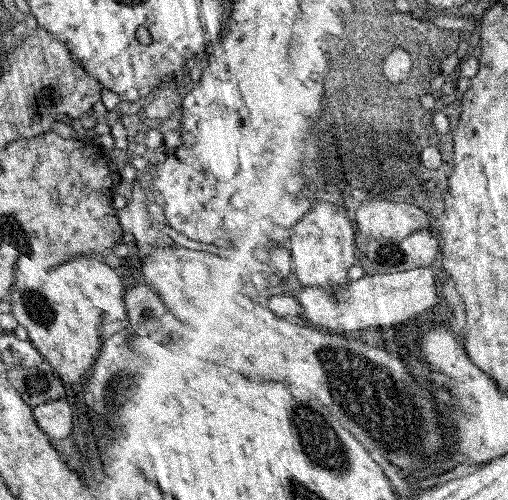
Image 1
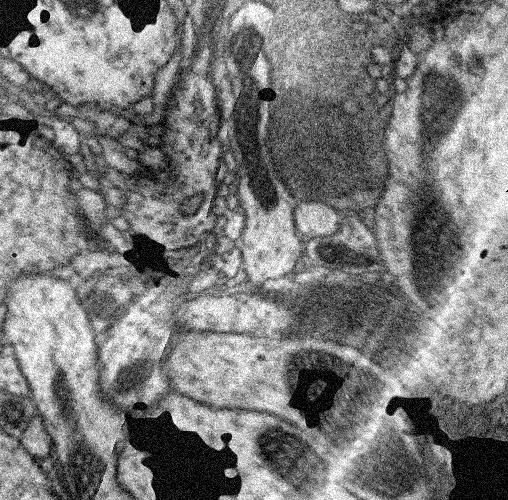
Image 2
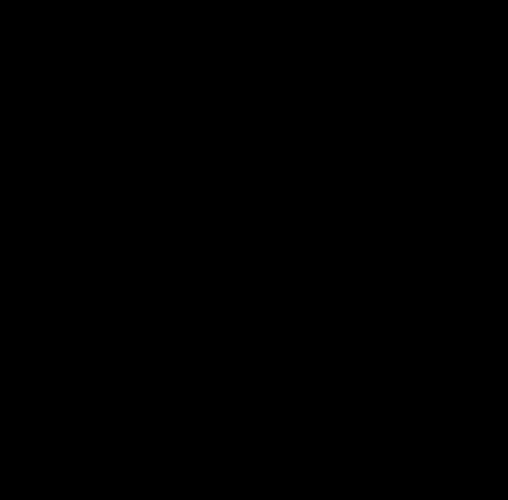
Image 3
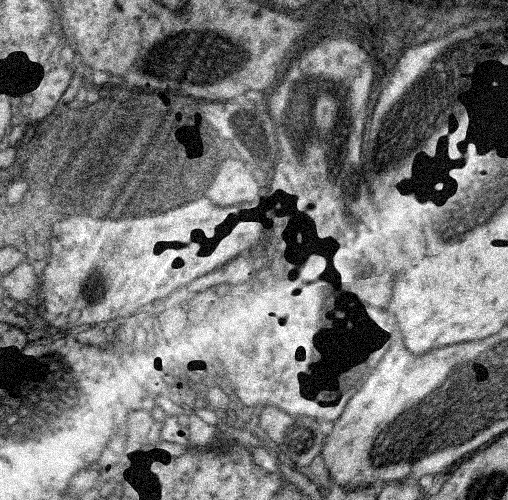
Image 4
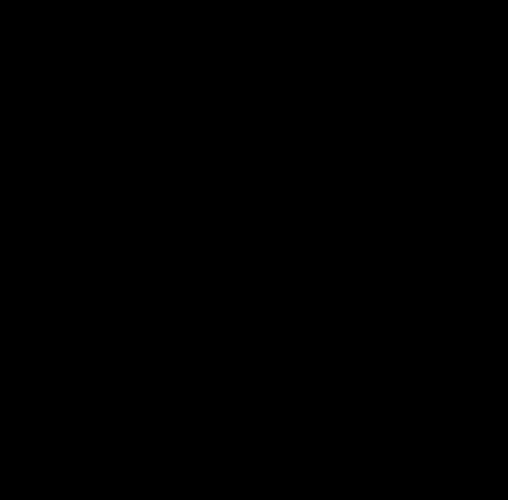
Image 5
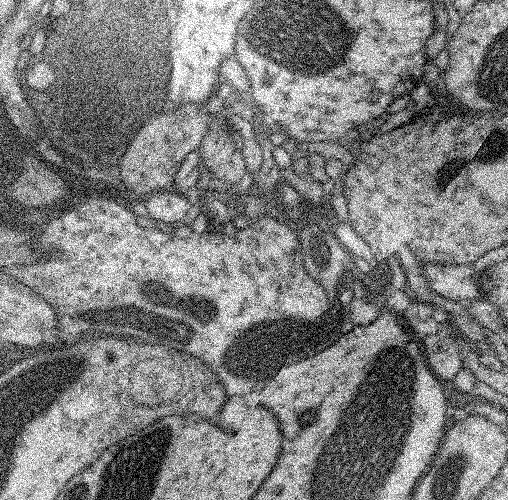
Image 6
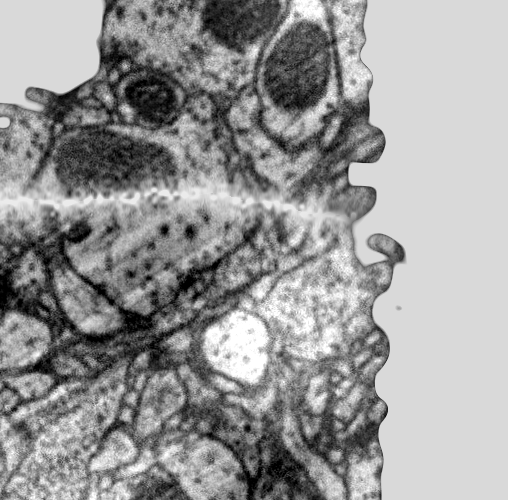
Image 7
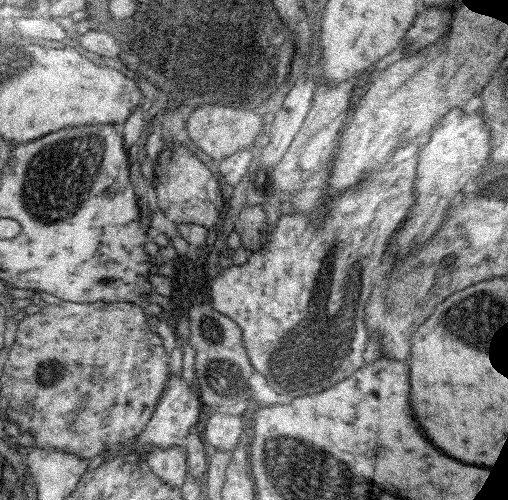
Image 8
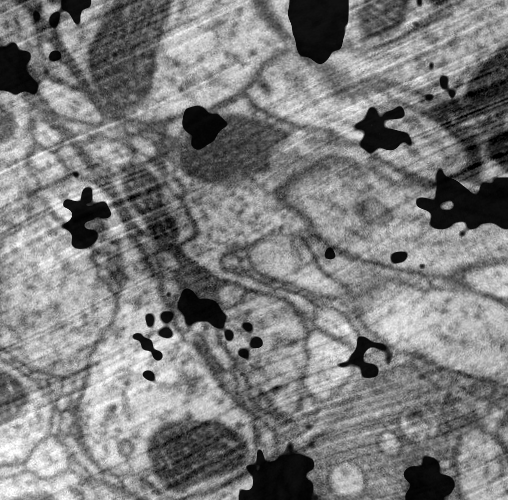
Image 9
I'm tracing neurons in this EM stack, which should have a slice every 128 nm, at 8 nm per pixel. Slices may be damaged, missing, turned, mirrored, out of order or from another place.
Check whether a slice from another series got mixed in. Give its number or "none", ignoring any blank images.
7

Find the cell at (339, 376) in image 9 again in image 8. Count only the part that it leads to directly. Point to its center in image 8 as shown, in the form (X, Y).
(221, 131)

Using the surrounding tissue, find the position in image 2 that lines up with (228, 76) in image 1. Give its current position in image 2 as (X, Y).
(174, 88)

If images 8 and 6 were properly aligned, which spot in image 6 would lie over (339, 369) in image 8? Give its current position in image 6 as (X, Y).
(252, 381)

